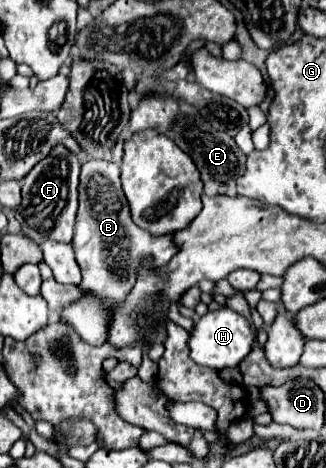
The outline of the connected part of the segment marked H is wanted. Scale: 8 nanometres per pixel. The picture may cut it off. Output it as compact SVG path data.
M223 306L219 310L209 310L205 316L201 316L195 322L187 344L193 362L197 362L199 366L211 366L213 370L221 370L237 366L249 354L251 342L253 342L253 332L249 328L249 322L241 314Z

